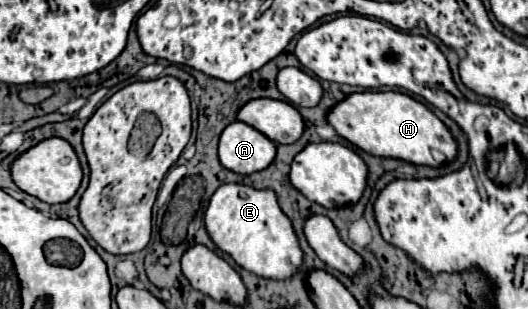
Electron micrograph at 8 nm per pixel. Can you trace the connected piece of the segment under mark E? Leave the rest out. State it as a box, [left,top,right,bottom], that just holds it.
[205,185,303,279]

